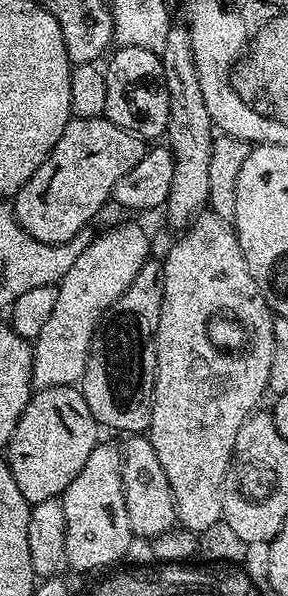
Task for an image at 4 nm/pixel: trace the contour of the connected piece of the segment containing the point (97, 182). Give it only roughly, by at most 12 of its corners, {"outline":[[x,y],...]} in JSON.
{"outline":[[106,117],[67,120],[16,220],[70,241],[142,161]]}

